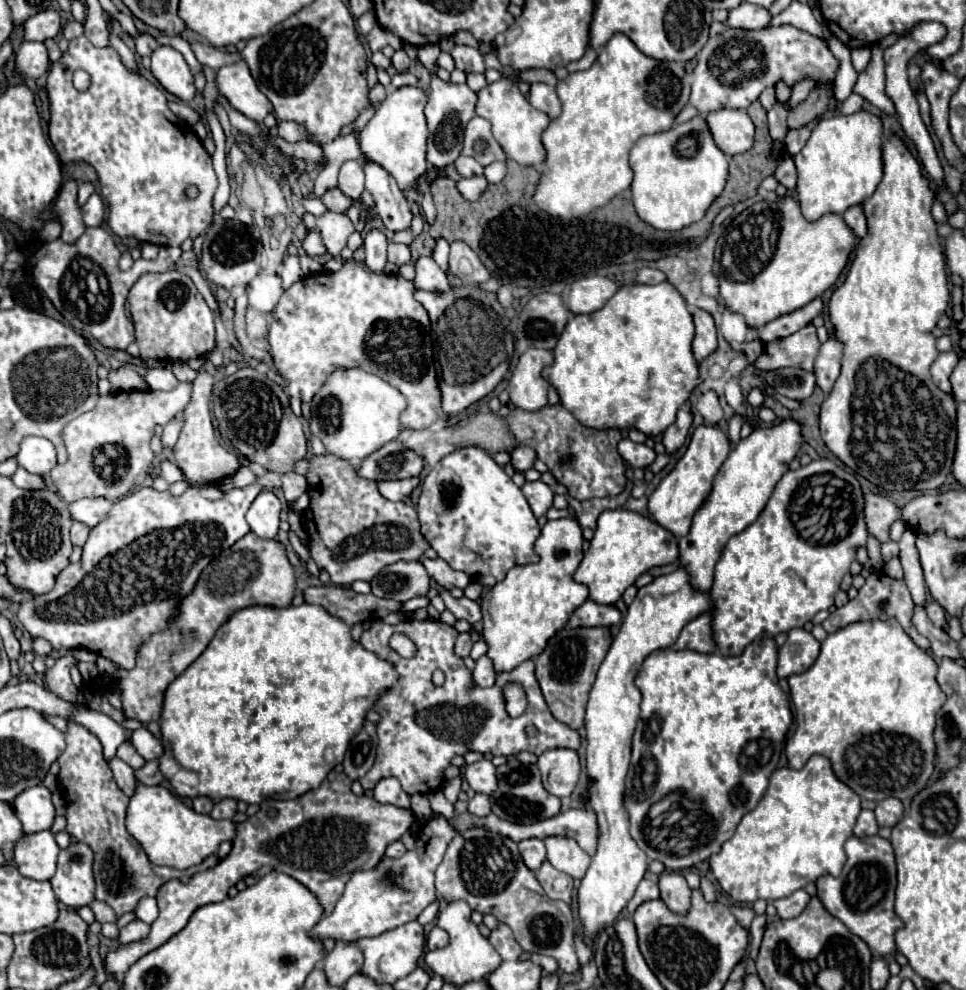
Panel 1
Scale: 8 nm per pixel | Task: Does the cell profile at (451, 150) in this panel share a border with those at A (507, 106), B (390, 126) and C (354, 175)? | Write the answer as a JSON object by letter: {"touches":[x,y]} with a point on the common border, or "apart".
{"A":{"touches":[475,103]},"B":{"touches":[427,128]},"C":"apart"}

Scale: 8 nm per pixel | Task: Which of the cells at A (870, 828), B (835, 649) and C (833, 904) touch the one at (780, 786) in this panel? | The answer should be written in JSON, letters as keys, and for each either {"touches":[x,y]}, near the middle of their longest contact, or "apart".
{"A":{"touches":[855,821]},"B":{"touches":[831,770]},"C":{"touches":[842,866]}}

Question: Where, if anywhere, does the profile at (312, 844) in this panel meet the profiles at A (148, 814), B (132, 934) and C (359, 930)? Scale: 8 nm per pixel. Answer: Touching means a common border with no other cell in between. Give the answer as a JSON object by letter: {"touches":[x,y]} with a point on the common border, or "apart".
{"A":{"touches":[235,833]},"B":{"touches":[138,940]},"C":{"touches":[344,888]}}

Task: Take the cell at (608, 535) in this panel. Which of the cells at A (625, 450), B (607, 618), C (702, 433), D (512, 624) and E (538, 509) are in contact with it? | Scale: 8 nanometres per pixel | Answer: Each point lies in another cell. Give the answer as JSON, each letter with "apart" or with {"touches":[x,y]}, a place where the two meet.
{"A":"apart","B":{"touches":[601,603]},"C":{"touches":[664,527]},"D":{"touches":[579,581]},"E":"apart"}

